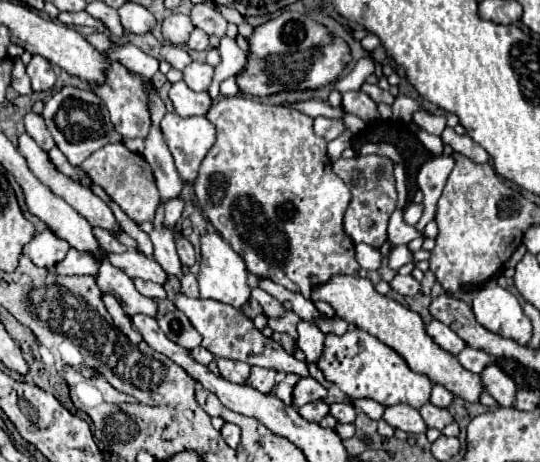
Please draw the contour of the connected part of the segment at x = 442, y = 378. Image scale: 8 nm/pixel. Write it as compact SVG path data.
M358 275L332 277L328 283L314 289L312 301L330 303L340 319L344 319L346 323L354 323L356 327L368 331L370 335L392 347L396 353L400 353L412 371L426 375L432 383L446 387L456 397L462 397L470 403L480 403L480 395L486 391L482 385L482 377L464 369L456 355L434 345L434 339L426 333L422 317L410 307L404 307L402 303L378 293L370 279L362 279Z

